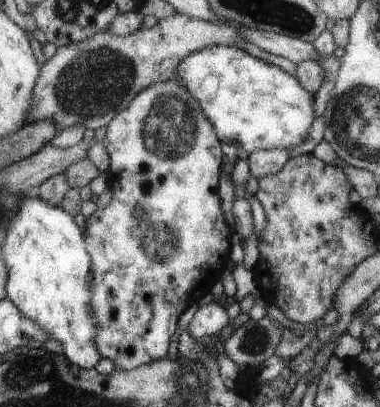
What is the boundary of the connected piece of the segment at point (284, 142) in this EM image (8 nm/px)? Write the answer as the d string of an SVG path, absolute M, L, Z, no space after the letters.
M210 45L186 55L178 63L172 81L194 97L227 150L242 149L250 154L300 146L305 143L306 132L315 118L312 93L276 65L251 57L236 46Z

